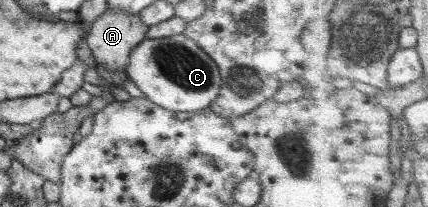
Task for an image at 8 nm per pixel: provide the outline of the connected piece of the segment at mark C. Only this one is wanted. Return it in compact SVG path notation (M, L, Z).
M183 33L165 38L146 38L140 42L130 52L124 73L135 82L145 98L171 112L195 113L197 110L207 108L218 97L219 88L222 85L222 76L215 61L204 50L201 50L194 40L187 38Z

